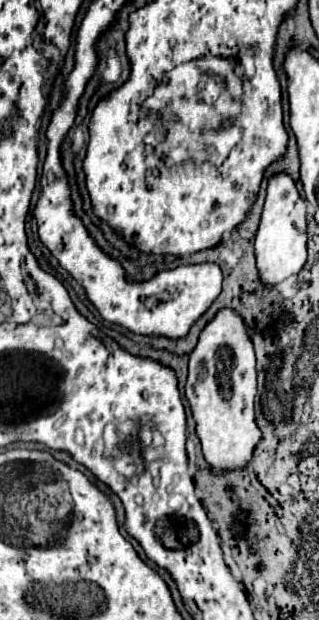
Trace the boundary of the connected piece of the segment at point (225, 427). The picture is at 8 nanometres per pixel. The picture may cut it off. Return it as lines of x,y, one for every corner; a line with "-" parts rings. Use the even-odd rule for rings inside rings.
221,309
213,321
201,331
199,343
189,355
189,377
185,385
185,397
189,401
193,419
197,423
197,437
203,447
205,461
211,471
239,471
239,467
247,467
253,459
253,451
261,439
261,431
255,423
255,393
257,393
257,371
255,371
255,351
253,343
247,335
243,319
233,309

